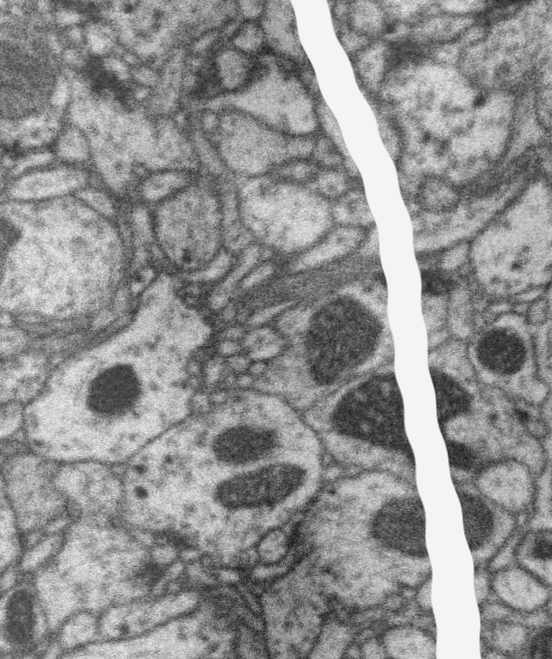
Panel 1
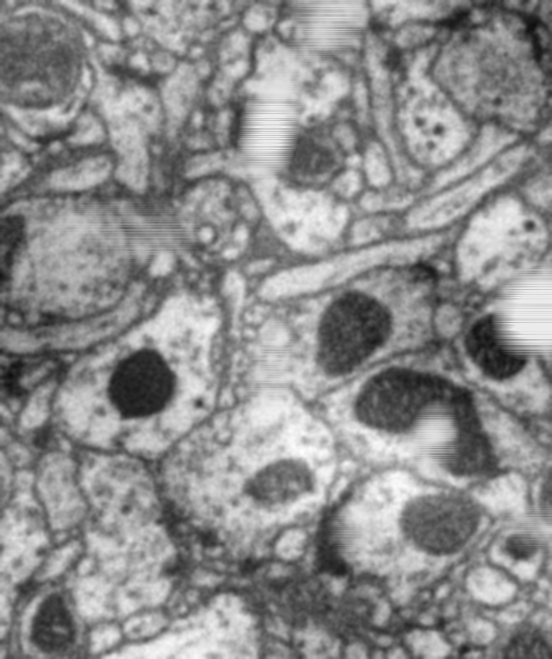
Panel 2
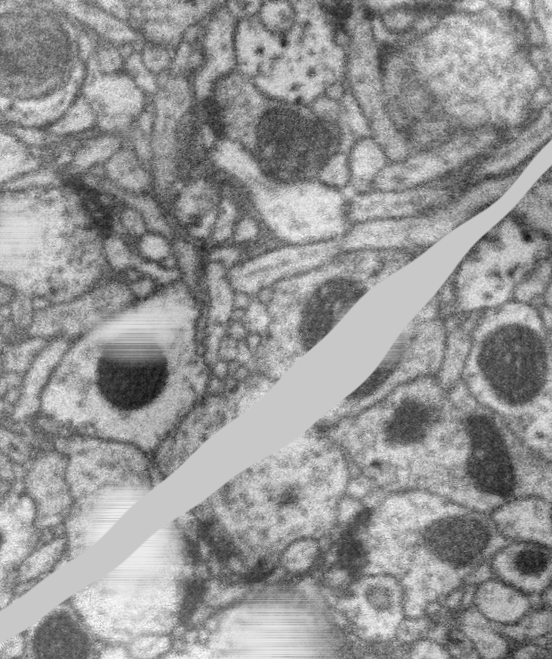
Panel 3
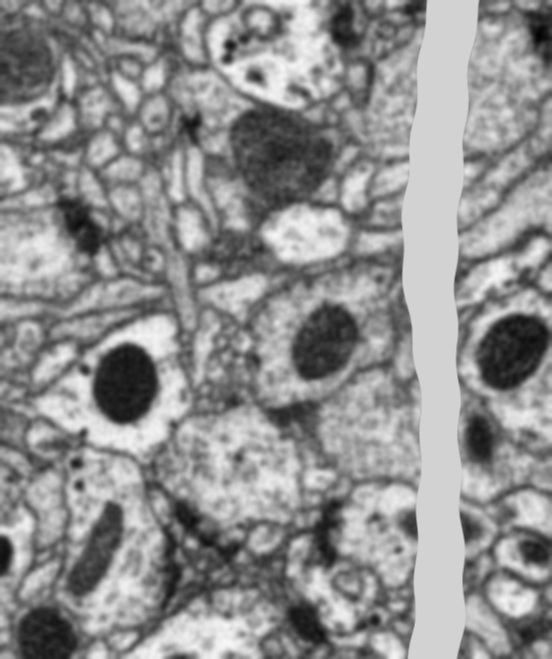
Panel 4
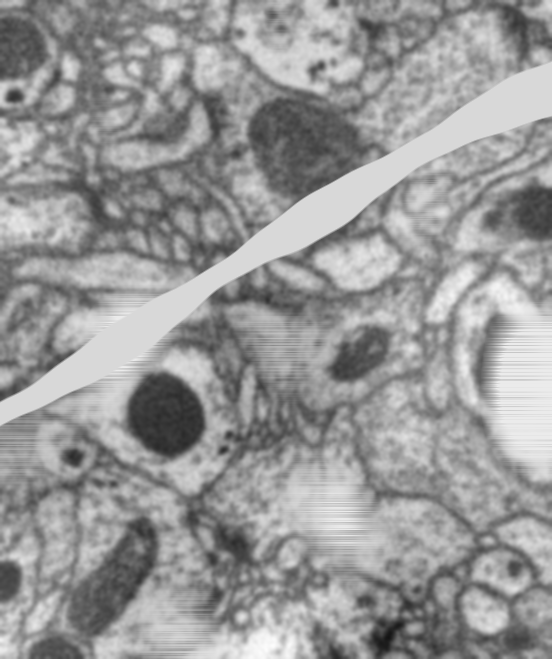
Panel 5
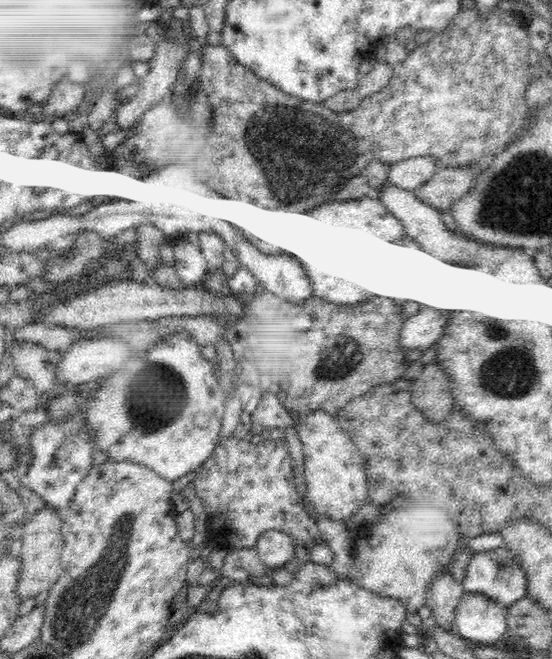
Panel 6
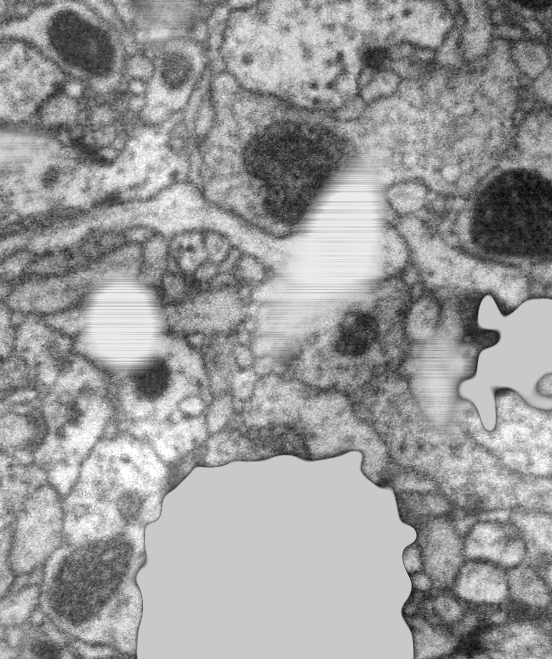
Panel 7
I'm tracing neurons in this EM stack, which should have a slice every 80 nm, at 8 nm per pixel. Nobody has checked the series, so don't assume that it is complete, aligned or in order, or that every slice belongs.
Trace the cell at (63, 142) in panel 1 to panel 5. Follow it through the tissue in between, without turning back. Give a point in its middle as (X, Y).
(63, 96)

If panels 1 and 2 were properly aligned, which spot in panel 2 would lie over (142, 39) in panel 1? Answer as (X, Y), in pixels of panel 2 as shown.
(162, 24)

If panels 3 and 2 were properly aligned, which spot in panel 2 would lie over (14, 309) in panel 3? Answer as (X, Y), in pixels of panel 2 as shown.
(27, 324)

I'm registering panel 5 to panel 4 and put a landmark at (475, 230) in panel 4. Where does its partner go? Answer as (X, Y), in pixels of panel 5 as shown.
(448, 231)

